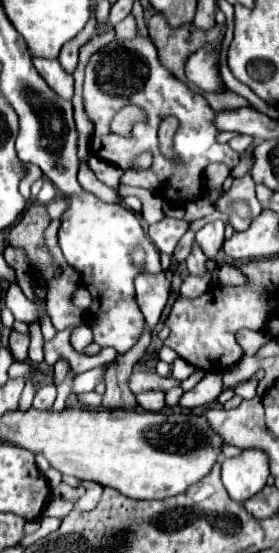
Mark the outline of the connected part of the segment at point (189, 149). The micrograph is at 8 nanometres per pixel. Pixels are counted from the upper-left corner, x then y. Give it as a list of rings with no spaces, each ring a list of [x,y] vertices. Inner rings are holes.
[[[137,34],[133,40],[113,40],[89,58],[83,84],[83,106],[95,126],[91,152],[101,160],[123,168],[125,174],[121,176],[121,184],[149,188],[173,204],[185,206],[187,202],[201,198],[203,172],[209,164],[221,162],[229,168],[239,164],[239,154],[233,152],[229,144],[217,142],[219,128],[211,124],[213,108],[207,104],[207,100],[201,94],[189,90],[183,82],[175,80],[175,76],[171,76],[171,72],[159,64],[153,42],[141,34]],[[127,104],[141,104],[149,116],[147,124],[137,124],[133,128],[131,138],[113,134],[109,128],[113,116]],[[165,116],[175,116],[181,122],[179,132],[175,134],[175,150],[179,154],[179,162],[165,160],[159,152],[158,129]],[[141,152],[151,152],[153,156],[153,162],[147,170],[135,168],[135,158]]]

